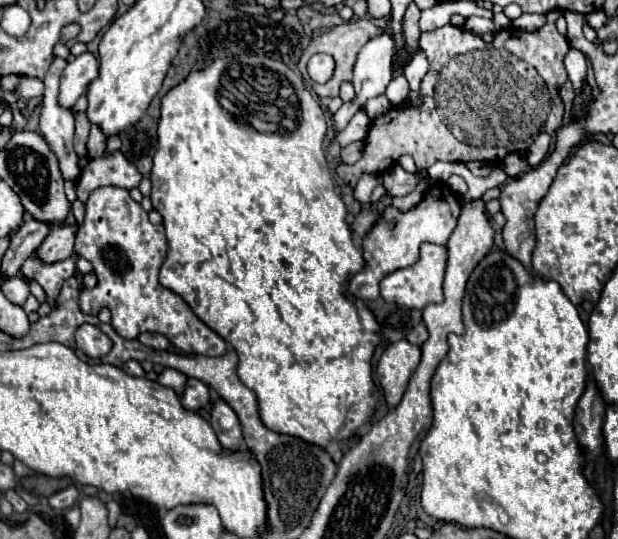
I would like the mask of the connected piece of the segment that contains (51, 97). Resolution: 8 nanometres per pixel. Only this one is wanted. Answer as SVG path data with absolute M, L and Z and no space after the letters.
M55 59L45 77L45 93L39 113L39 129L47 139L51 151L59 159L59 167L65 179L75 181L81 173L77 165L77 153L73 151L73 113L71 109L59 105L59 77L65 69L65 59Z

